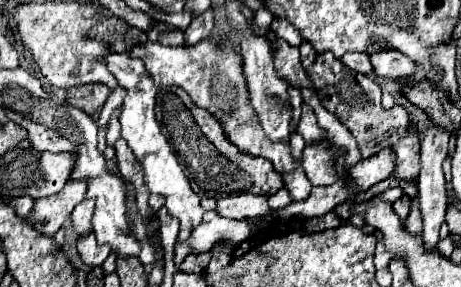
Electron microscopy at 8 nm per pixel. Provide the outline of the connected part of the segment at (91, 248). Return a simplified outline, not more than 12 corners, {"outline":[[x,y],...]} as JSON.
{"outline":[[94,235],[78,243],[82,259],[90,267],[100,267],[110,255],[96,243]]}

